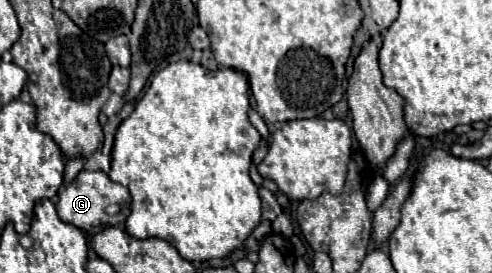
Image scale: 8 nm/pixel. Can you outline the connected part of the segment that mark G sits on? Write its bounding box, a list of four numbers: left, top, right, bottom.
[56,169,130,231]

